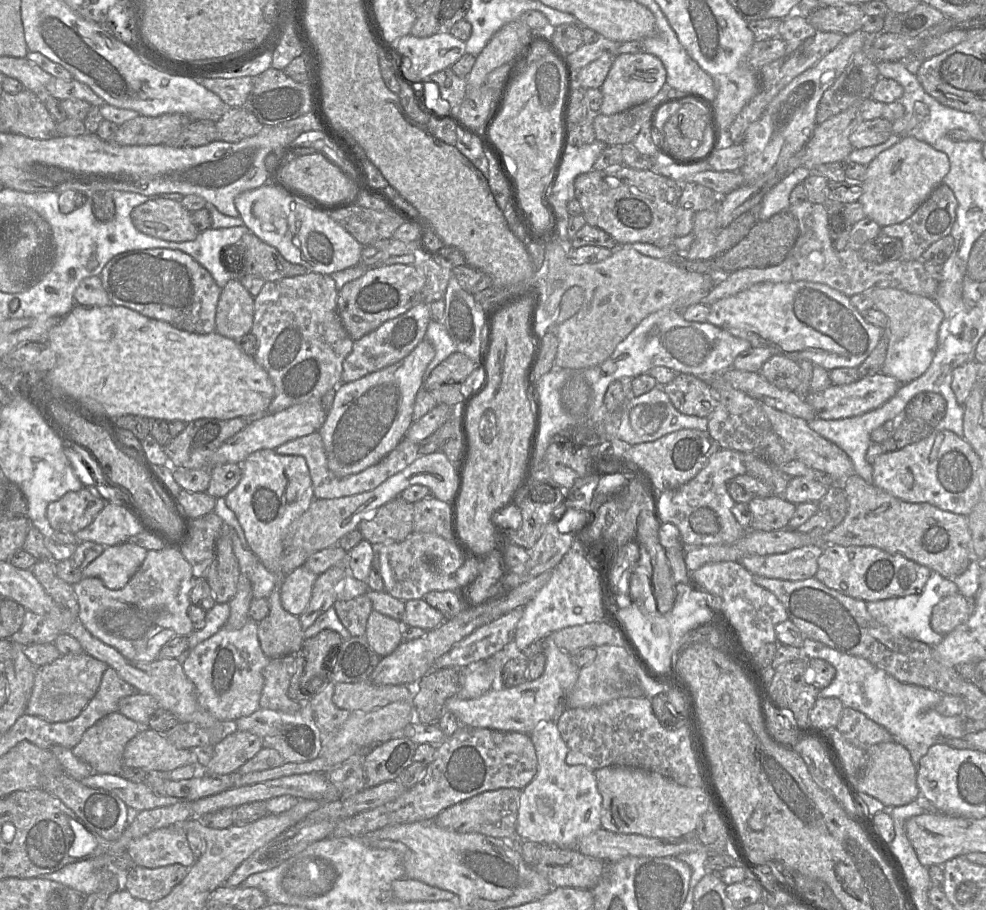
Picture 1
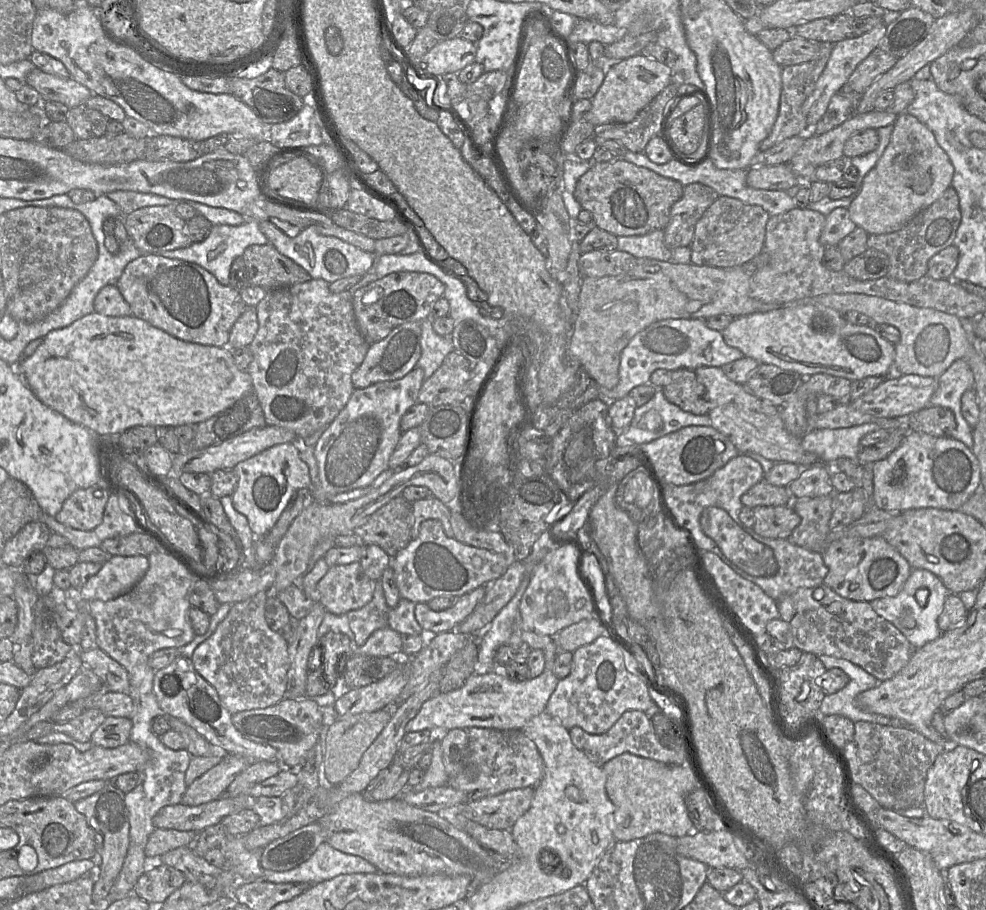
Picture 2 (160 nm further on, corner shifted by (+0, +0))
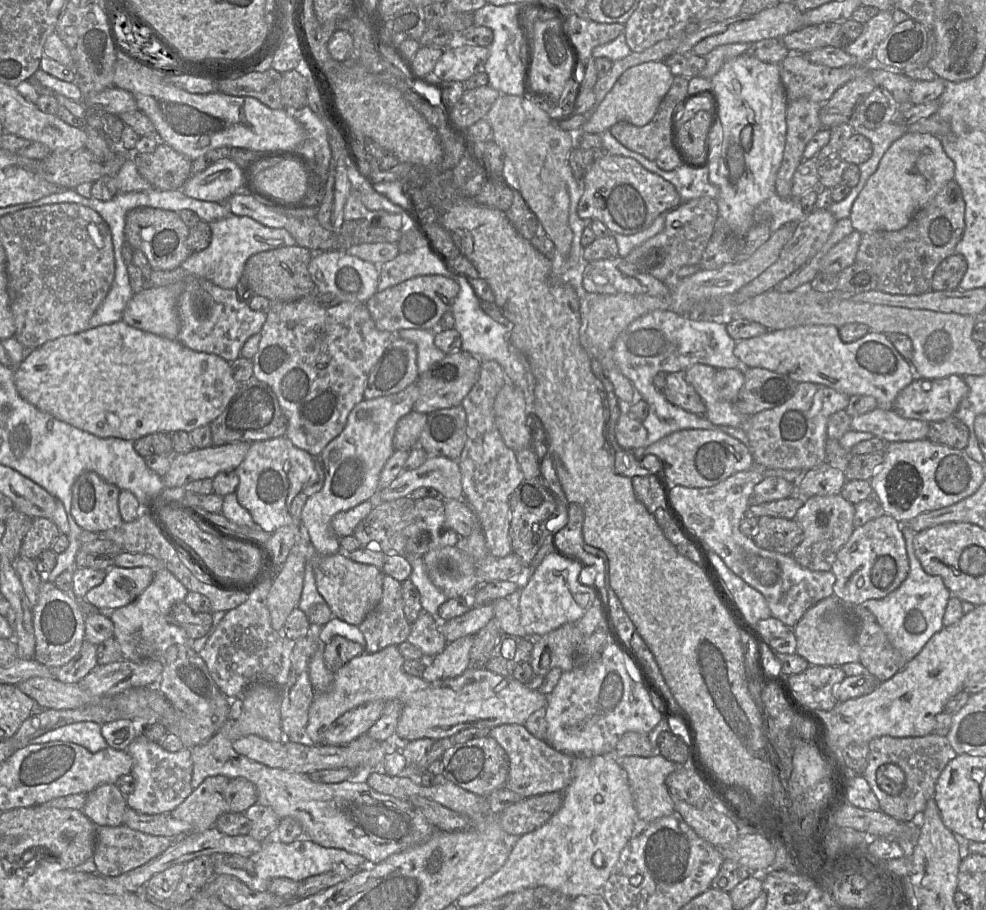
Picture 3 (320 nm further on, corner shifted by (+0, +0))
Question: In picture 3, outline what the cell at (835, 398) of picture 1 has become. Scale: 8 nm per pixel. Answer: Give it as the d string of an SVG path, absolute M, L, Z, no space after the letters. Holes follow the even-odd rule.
M949 375L943 378L915 377L899 392L892 409L901 417L933 423L953 416L968 391L969 388L960 375Z

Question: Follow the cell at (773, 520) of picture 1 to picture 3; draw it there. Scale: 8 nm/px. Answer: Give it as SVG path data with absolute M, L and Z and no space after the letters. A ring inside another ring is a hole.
M762 516L758 518L757 534L752 539L762 549L792 555L803 540L803 531L795 519Z

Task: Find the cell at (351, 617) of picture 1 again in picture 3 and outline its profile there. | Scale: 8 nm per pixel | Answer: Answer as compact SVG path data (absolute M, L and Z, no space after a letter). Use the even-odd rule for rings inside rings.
M383 575L381 600L358 627L368 653L407 641L411 623L404 614L401 582Z

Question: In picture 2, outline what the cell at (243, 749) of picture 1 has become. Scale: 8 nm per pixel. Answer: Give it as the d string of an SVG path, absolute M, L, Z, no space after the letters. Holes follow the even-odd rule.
M225 754L216 766L187 786L181 803L198 806L219 799L226 794L229 785L250 763L251 761L245 757Z

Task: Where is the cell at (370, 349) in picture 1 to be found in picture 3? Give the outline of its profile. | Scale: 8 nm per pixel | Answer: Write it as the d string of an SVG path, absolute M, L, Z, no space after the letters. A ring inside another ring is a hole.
M396 337L372 368L364 390L364 399L388 396L417 381L417 348Z

